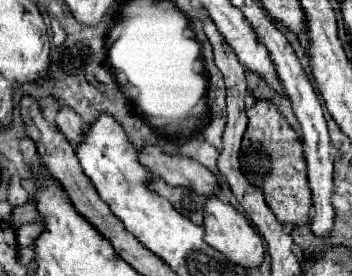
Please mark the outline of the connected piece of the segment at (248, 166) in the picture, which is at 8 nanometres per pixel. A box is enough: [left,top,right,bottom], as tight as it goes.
[240,100,312,224]

